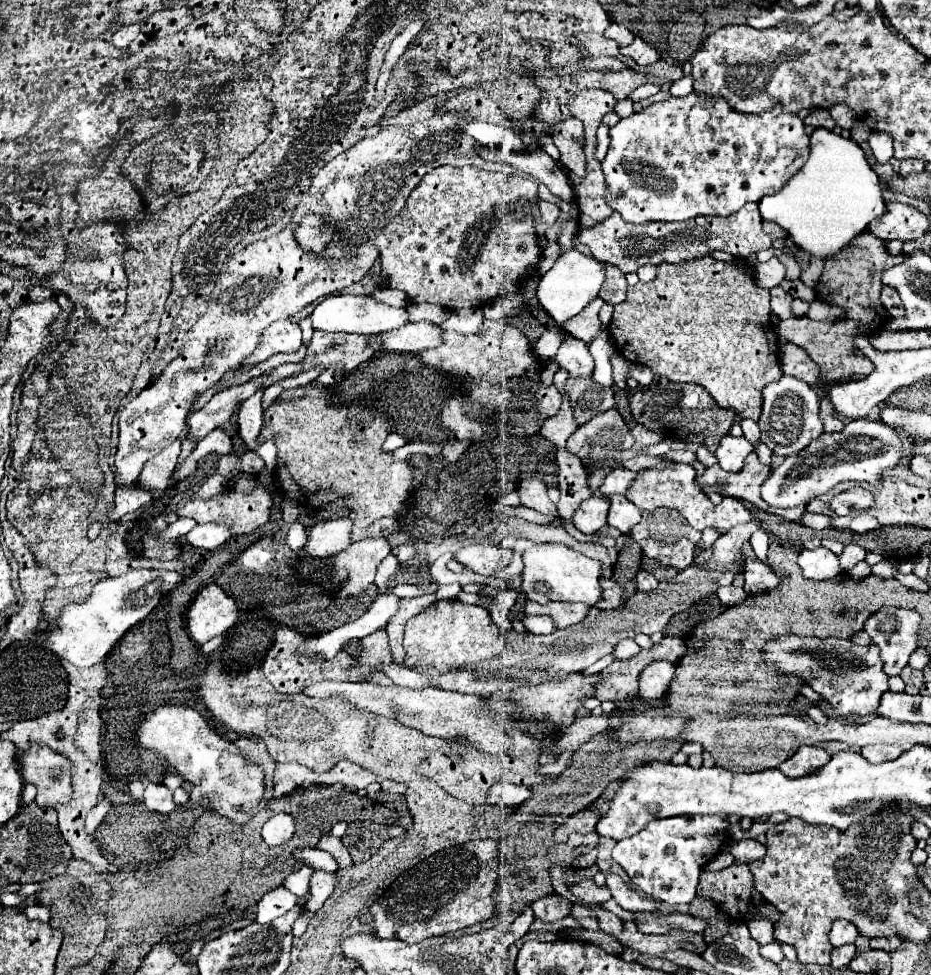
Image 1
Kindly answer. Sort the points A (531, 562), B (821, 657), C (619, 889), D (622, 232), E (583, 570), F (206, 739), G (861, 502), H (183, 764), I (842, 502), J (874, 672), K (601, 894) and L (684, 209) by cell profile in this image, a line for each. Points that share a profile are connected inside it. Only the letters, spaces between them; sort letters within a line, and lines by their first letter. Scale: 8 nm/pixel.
A E
B J
C
D
F H
G I
K
L

